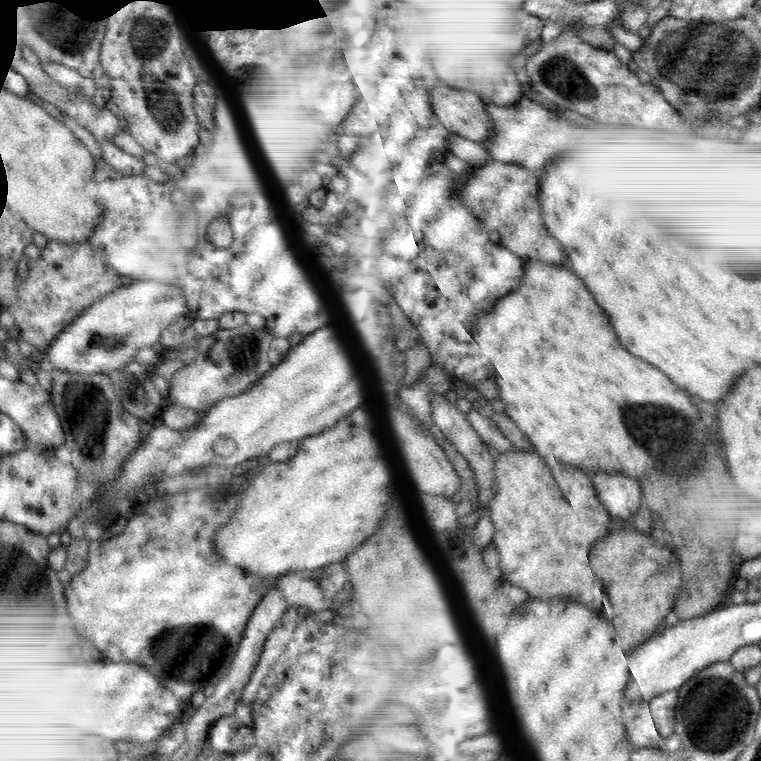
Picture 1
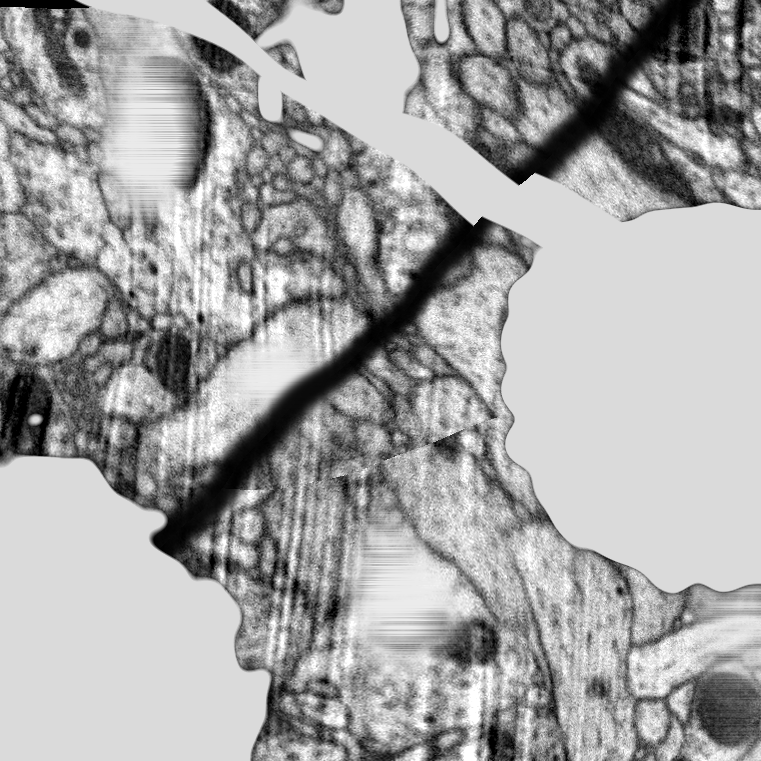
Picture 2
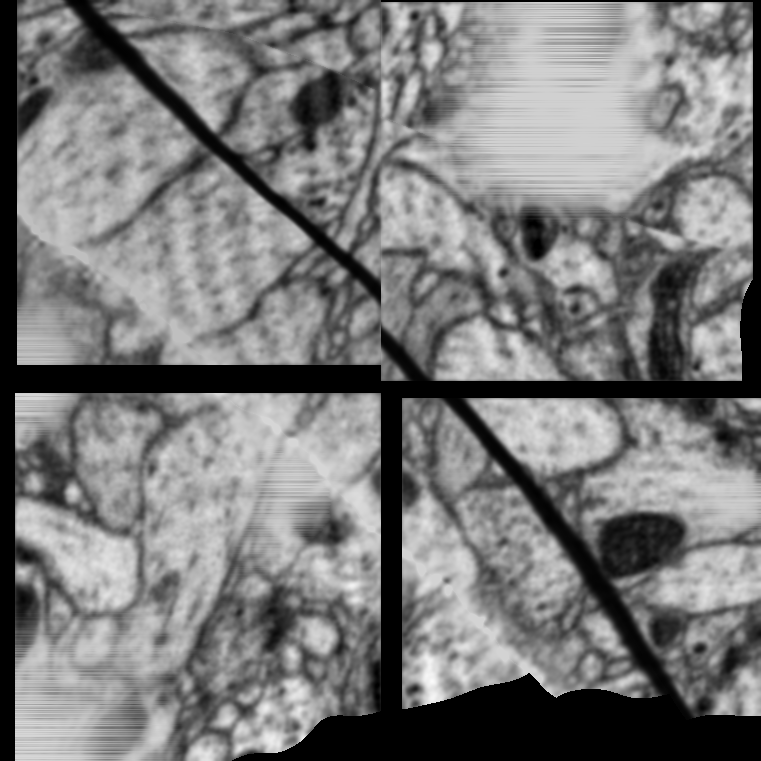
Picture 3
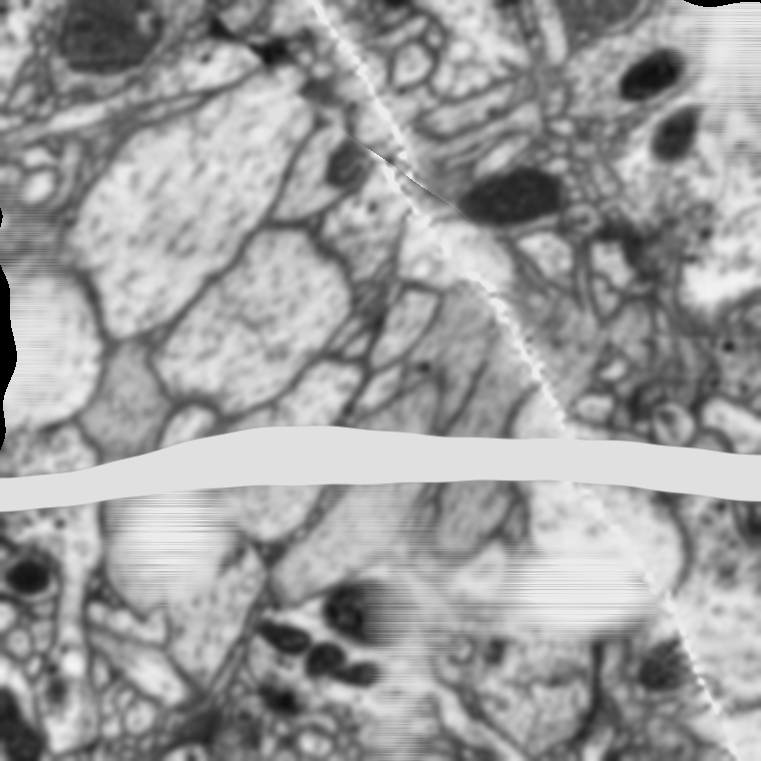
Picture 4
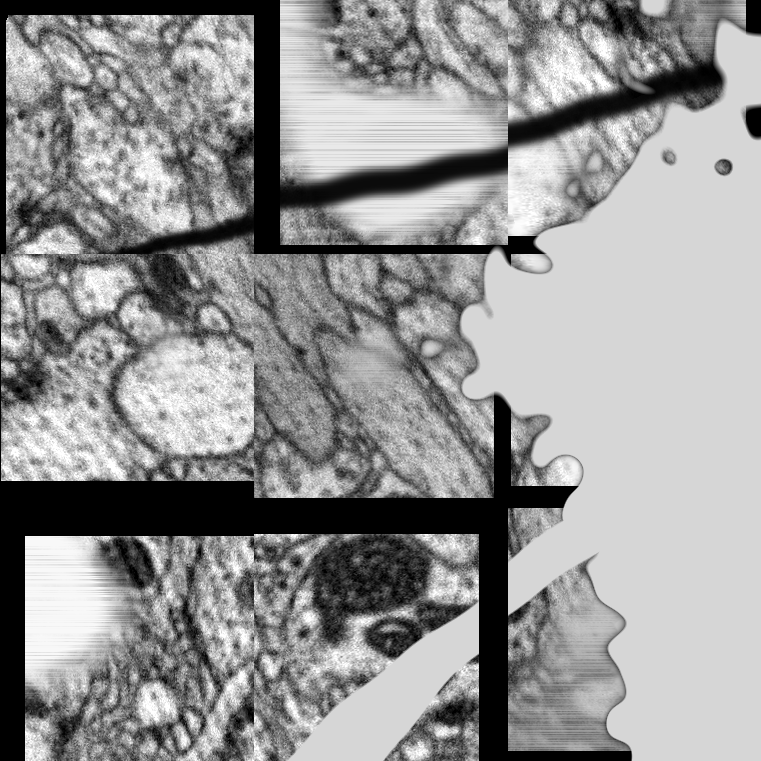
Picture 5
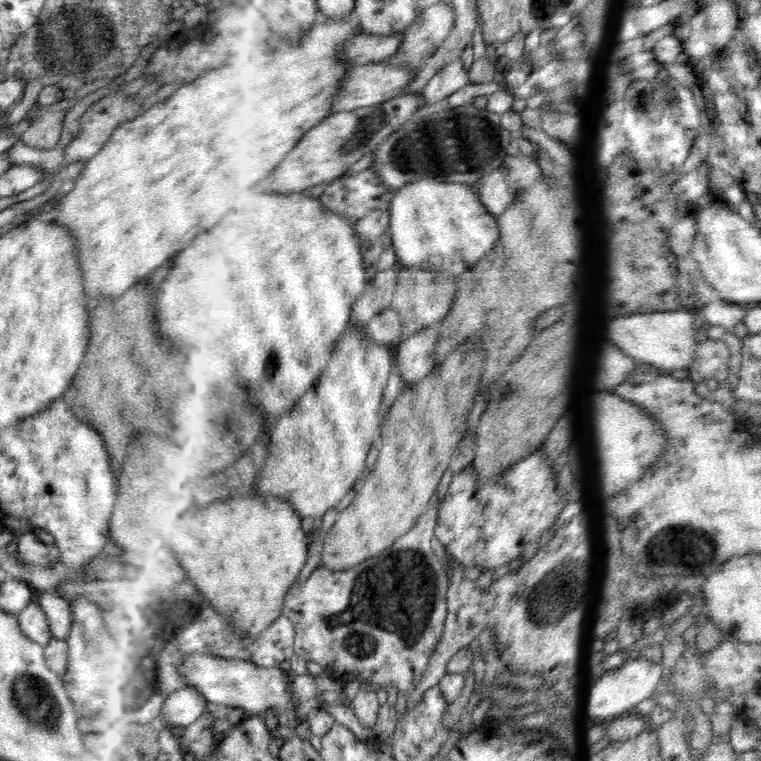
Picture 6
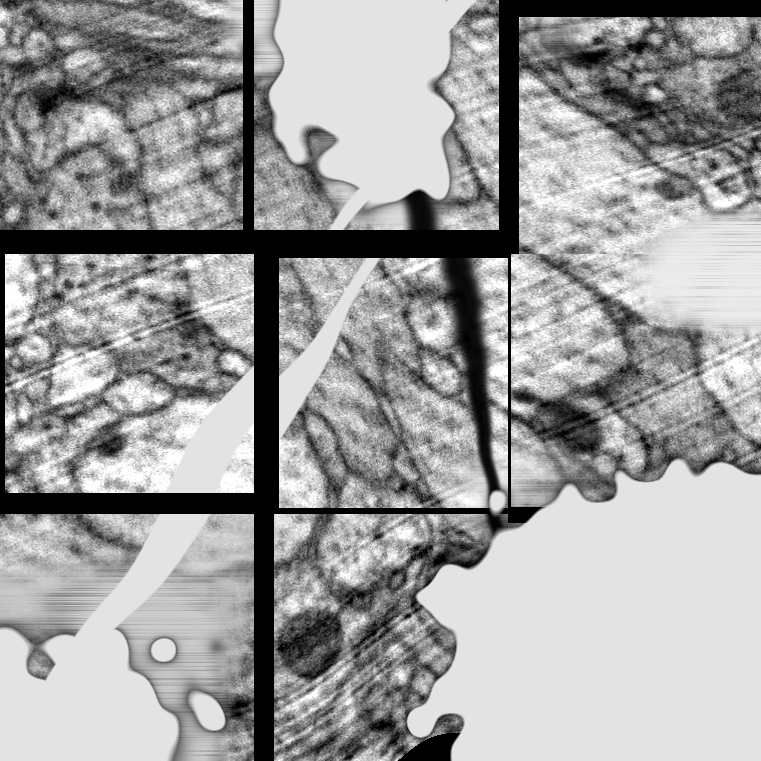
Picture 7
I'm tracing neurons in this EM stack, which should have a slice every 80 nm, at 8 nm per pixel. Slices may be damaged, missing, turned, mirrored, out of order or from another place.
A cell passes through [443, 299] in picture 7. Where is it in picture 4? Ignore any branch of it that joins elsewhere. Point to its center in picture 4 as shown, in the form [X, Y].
[405, 322]

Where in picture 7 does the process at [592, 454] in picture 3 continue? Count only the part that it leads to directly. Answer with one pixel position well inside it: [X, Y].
[158, 466]

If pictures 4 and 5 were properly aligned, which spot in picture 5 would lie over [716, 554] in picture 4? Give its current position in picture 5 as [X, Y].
[98, 379]

